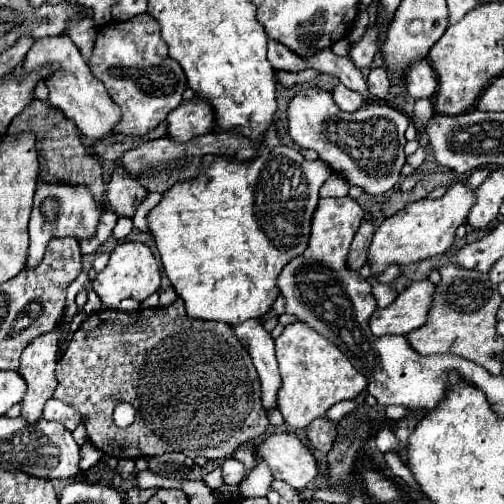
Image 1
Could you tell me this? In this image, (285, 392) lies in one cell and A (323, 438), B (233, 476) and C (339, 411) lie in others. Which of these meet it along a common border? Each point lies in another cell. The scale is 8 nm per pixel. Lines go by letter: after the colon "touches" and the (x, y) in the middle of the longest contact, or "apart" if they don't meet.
A: touches (312, 421)
B: apart
C: touches (336, 403)

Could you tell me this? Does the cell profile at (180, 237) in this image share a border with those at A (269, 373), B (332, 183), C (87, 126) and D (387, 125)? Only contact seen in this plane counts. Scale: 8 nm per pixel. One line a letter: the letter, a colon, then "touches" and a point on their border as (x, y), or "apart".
A: touches (244, 321)
B: touches (322, 184)
C: apart
D: touches (326, 163)

